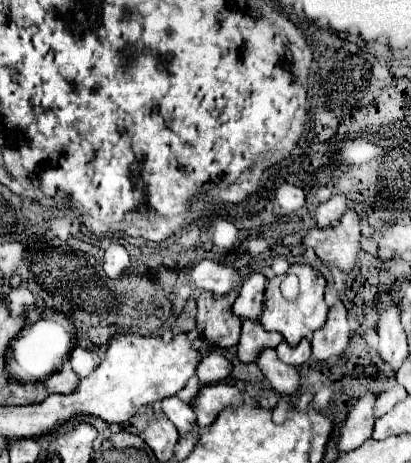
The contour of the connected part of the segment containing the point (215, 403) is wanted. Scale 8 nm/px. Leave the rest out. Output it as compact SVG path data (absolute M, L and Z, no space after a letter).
M214 384L214 386L202 386L200 388L200 394L196 396L196 402L192 408L198 414L198 424L210 426L224 408L228 408L228 406L238 408L242 404L244 404L244 396L236 386Z

